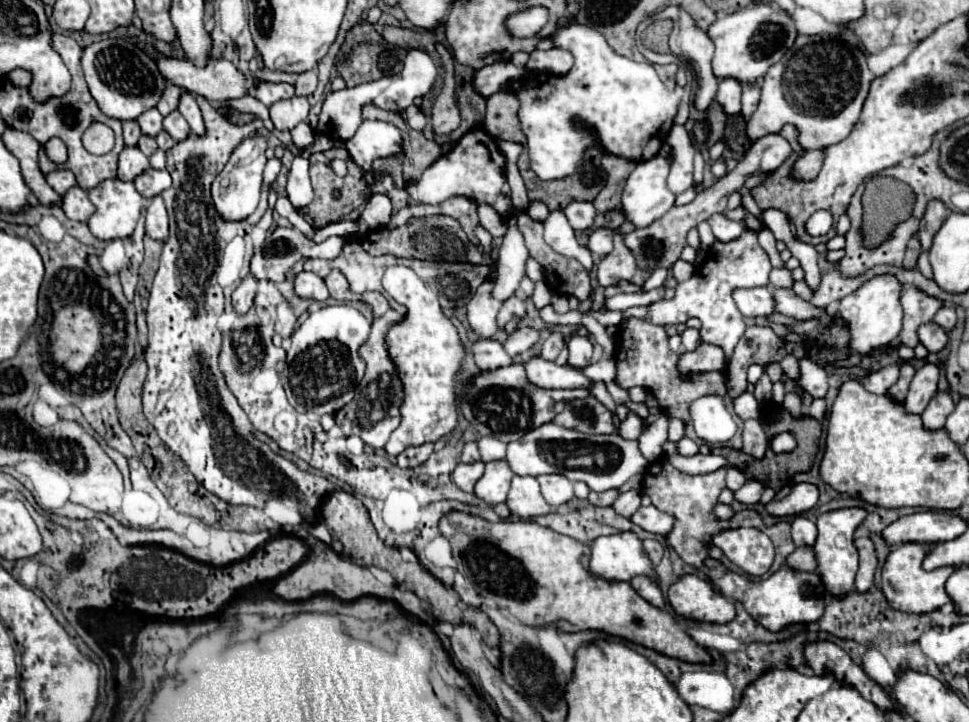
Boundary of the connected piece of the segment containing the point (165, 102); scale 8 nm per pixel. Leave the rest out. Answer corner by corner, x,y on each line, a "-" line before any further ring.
169,86
169,88
165,88
165,92
163,92
163,96
161,96
161,100
159,100
159,104
157,104
157,110
163,114
163,116
167,116
167,114
171,114
173,110
177,110
177,102
179,102
179,98
181,98
181,88
179,86

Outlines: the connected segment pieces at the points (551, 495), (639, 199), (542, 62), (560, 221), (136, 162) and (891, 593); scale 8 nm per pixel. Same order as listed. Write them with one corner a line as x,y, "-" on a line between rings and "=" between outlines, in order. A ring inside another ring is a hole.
543,474
543,476
537,476
537,480
541,484
541,494
551,508
559,508
575,496
573,482
561,474
=
655,156
651,160
639,162
637,170
633,170
625,182
625,190
621,196
621,210
629,222
637,228
645,228
657,218
661,218
669,208
673,208
675,194
669,192
667,188
667,172
669,172
669,162
663,156
=
535,50
529,56
527,70
529,72
549,72
549,74
567,74
569,66
565,66
565,58
571,60
569,52
559,50
=
555,210
549,214
549,218
545,220
545,242
553,248
553,250
565,250
567,256
577,258
583,268
587,272
591,272
593,260
591,260
591,252
583,246
577,244
575,240
575,232
569,226
565,214
561,210
=
125,148
119,156
117,178
123,182
133,182
147,168
149,168
149,158
139,148
=
901,544
895,550
889,552
883,568
881,568
881,592
885,594
889,606
899,612
909,614
925,614
941,608
949,602
949,596
945,592
945,580
953,572
953,568
939,568
933,572
927,572
921,568
921,562
927,554
929,546
925,544

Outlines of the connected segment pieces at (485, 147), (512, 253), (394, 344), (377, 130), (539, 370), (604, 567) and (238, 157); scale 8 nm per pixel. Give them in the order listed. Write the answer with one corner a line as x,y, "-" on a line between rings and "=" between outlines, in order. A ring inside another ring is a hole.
473,128
463,134
449,154
443,154
433,166
429,166
421,180
409,188
411,198
423,204
441,204
451,196
465,196
477,204
493,204
501,192
507,176
507,160
501,154
497,142
481,128
=
509,218
509,230
503,236
503,244
499,248
499,260
497,260
497,280
493,296
497,300
511,298
521,280
525,278
525,262
529,258
529,250
523,244
523,236
517,230
517,218
=
435,292
431,308
429,304
423,308
409,308
405,318
389,328
385,340
405,392
401,404
401,424
385,444
385,452
395,458
409,446
435,442
459,426
455,382
465,356
465,346
459,338
457,326
443,314
=
365,120
357,134
345,142
347,152
361,170
371,170
375,158
389,158
403,148
403,132
395,124
381,120
=
539,356
531,358
525,364
527,376
535,386
541,388
593,388
595,380
587,378
575,368
557,366
555,362
543,360
=
619,532
613,536
599,536
591,544
591,572
607,582
631,582
635,576
647,576
657,580
657,572
653,562
645,556
641,540
633,532
=
251,136
245,138
231,154
227,166
223,172
215,178
211,186
211,196
217,212
221,214
223,220
227,222
239,222
251,216
259,204
259,192
261,192
261,176
265,168
265,150
267,150
267,140
263,136

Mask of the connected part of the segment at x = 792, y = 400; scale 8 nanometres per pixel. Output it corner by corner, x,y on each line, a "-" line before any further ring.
789,392
783,400
783,408
787,408
795,418
803,418
805,416
805,408
801,402
801,396
797,392

